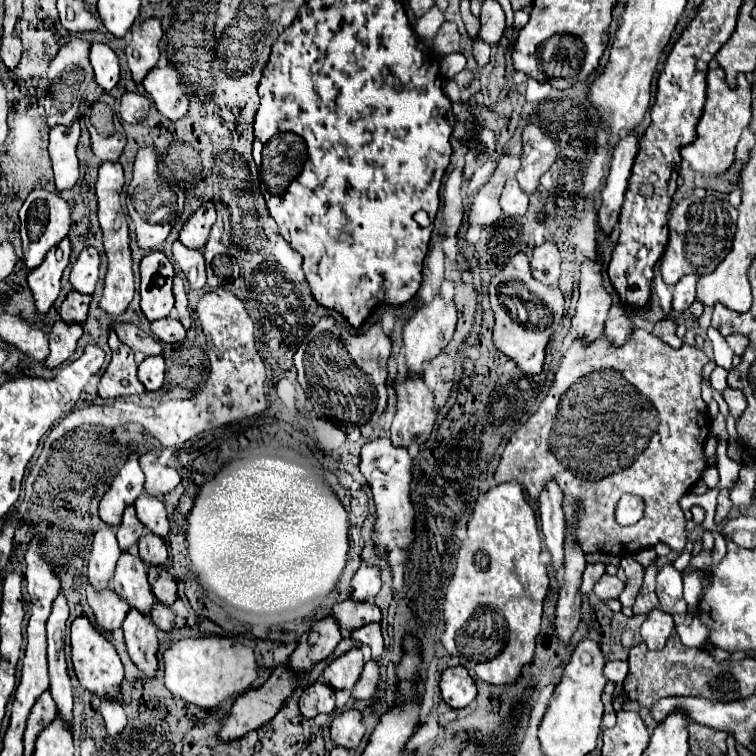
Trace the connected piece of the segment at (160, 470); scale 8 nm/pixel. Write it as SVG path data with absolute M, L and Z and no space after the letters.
M154 452L142 454L138 458L138 462L140 462L140 468L142 468L144 476L146 476L144 494L162 498L164 494L168 494L170 490L174 490L180 484L180 474L174 468L158 464Z

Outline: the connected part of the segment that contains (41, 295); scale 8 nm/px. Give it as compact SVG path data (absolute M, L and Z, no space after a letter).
M64 238L58 244L58 248L62 250L62 260L56 258L56 248L52 248L48 252L48 256L44 258L44 262L36 268L36 272L28 274L28 286L32 290L38 314L46 314L60 294L60 278L62 278L66 264L68 264L70 240Z

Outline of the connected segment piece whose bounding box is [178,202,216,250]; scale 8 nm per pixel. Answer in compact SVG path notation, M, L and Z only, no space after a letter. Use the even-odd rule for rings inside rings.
M204 202L190 218L188 222L182 226L180 230L180 242L186 246L186 248L202 248L208 240L208 232L212 228L212 224L216 222L216 210L214 210L214 204L212 202Z

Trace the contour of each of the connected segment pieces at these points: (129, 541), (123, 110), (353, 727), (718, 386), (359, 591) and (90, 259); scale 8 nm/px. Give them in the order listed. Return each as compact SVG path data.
M128 506L124 516L122 516L122 524L120 528L116 528L116 536L118 536L118 544L120 548L126 552L130 550L142 536L144 536L144 526L140 524L140 520L136 518L134 506Z
M126 92L126 94L122 94L118 114L120 114L120 118L124 122L128 122L128 124L142 122L146 118L148 110L150 110L150 98L142 96L138 92Z
M354 708L336 716L330 726L332 740L344 748L356 748L364 736L364 732L366 732L366 728L362 724L362 714Z
M716 366L714 372L712 372L712 376L710 376L710 384L712 384L712 388L714 388L718 394L722 394L722 390L728 386L728 384L726 384L726 376L728 376L728 372L726 372L724 368L720 368L720 366Z
M362 564L352 578L352 592L350 600L356 602L374 602L374 596L380 590L380 568Z
M92 246L84 248L78 256L78 260L74 262L72 272L70 272L72 288L80 294L92 294L96 280L98 280L98 266L100 266L98 250Z

